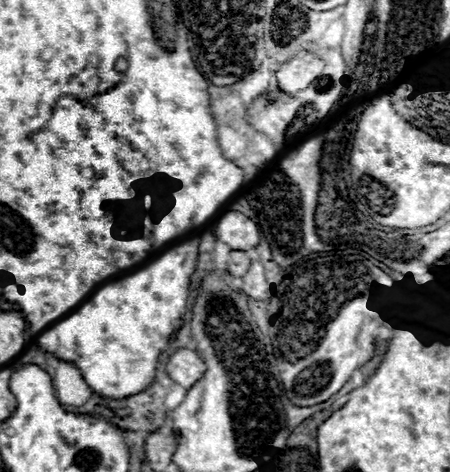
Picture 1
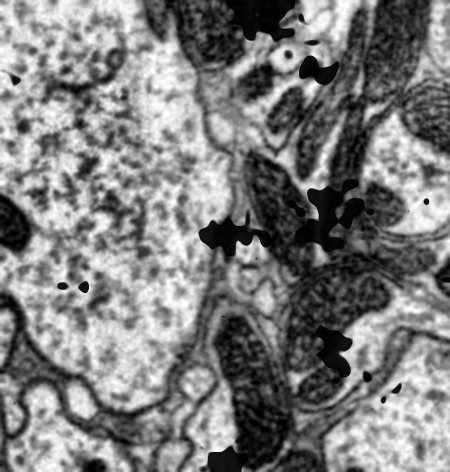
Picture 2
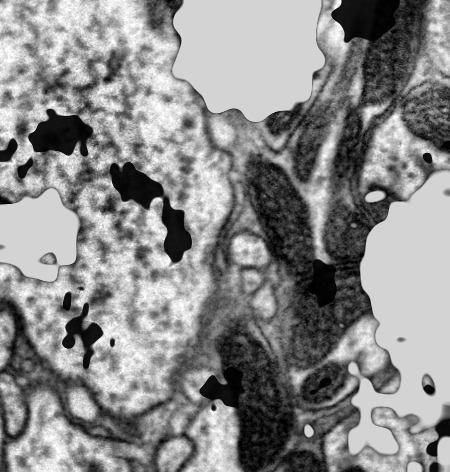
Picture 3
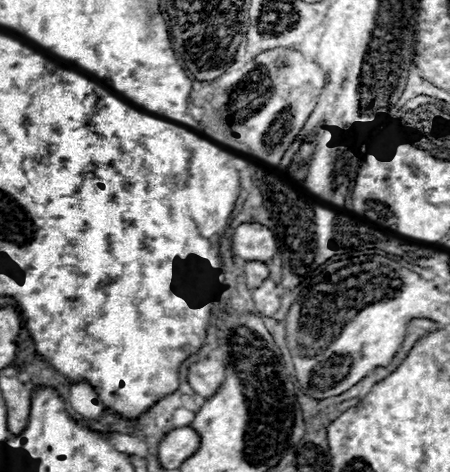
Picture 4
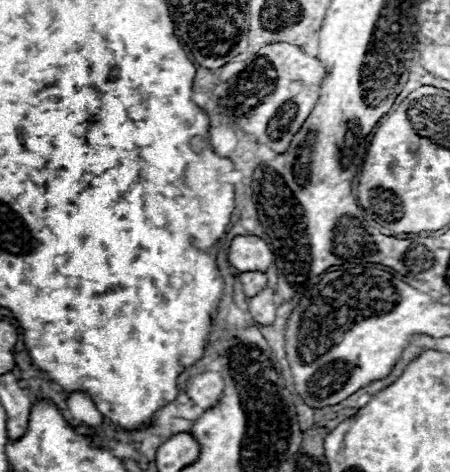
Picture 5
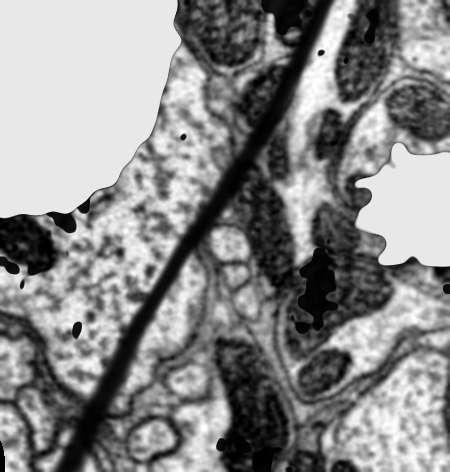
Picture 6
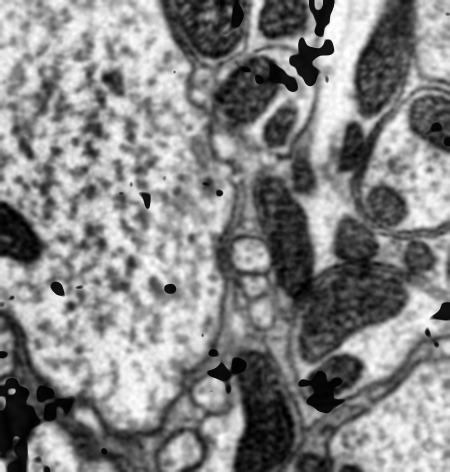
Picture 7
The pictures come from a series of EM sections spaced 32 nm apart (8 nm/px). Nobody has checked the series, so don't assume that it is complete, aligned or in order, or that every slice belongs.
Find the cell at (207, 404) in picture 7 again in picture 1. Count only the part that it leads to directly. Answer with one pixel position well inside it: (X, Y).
(185, 368)

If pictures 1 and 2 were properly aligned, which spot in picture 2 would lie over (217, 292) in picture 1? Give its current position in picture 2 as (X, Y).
(227, 307)

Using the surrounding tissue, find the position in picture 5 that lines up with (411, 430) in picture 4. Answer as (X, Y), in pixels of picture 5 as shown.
(407, 440)

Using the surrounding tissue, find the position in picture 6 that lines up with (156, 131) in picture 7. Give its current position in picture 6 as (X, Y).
(175, 141)

